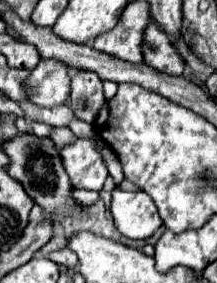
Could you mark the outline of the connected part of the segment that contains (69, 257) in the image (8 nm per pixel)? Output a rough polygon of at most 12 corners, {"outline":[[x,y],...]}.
{"outline":[[70,249],[50,253],[61,266],[76,267],[78,257]]}

